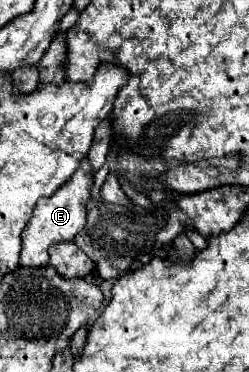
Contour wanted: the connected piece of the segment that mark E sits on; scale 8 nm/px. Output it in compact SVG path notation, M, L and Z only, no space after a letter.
M83 158L83 164L75 170L75 176L59 188L49 198L39 200L35 204L35 212L23 230L23 250L21 250L21 266L45 266L49 264L49 246L55 242L65 242L73 240L77 232L83 230L85 218L87 218L87 202L91 200L91 188L93 188L93 174L91 174L91 164L87 164L87 158Z

